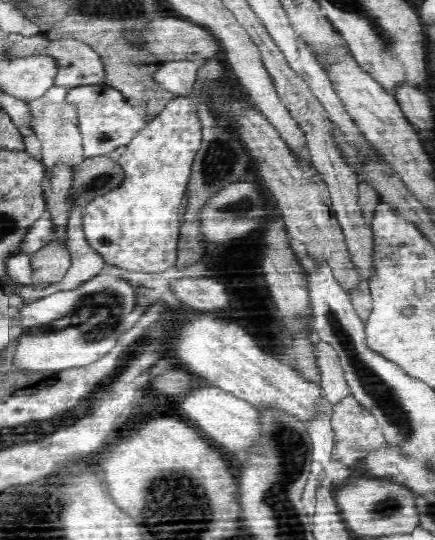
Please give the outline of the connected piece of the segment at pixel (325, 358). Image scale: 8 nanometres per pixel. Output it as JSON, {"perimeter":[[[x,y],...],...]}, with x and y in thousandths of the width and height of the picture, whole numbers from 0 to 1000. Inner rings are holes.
{"perimeter":[[[738,628],[729,630],[726,646],[726,669],[738,693],[733,715],[747,737],[761,748],[772,748],[805,730],[779,661],[766,641]]]}

